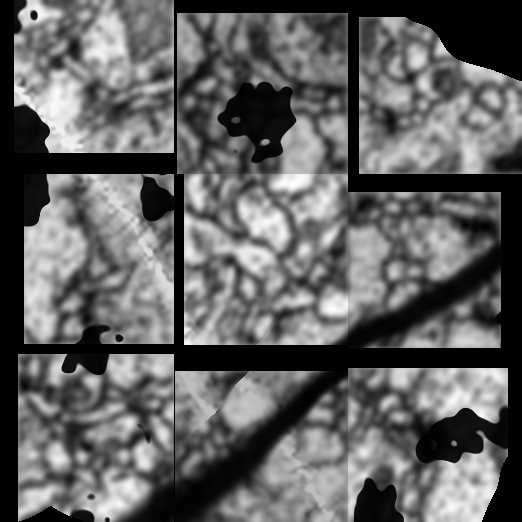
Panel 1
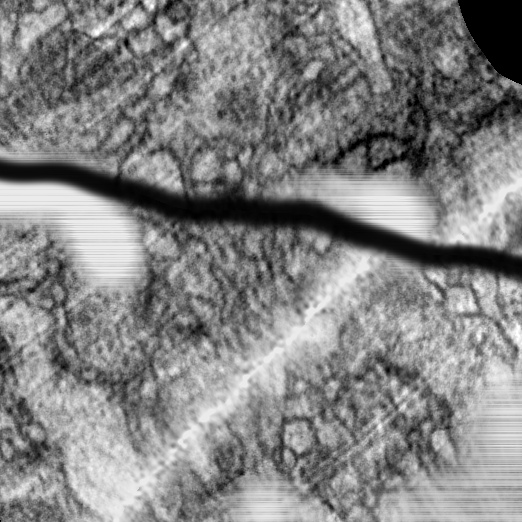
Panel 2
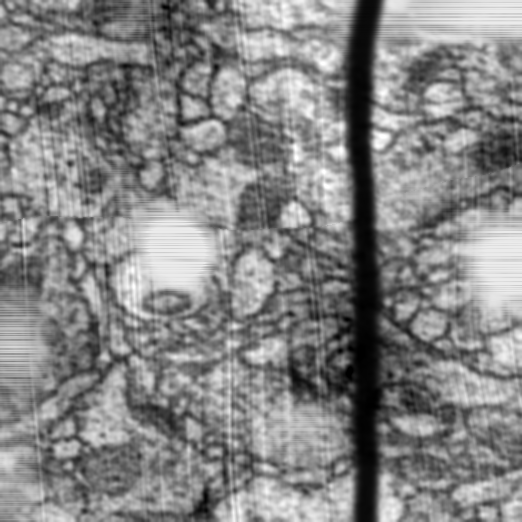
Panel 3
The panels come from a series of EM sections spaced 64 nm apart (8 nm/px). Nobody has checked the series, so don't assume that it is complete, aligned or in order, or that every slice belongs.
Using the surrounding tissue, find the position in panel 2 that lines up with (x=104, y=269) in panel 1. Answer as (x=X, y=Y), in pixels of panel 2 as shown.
(x=138, y=387)

